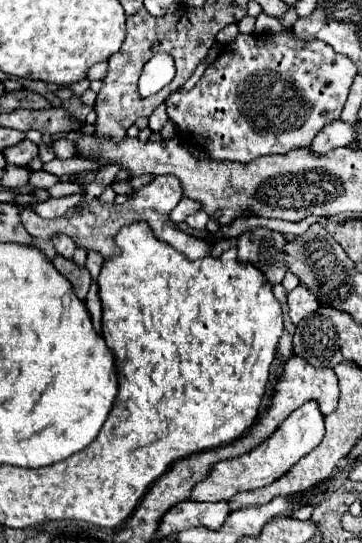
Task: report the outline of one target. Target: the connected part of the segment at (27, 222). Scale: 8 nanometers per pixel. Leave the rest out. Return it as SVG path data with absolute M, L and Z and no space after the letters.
M159 175L155 177L149 185L135 189L133 195L127 197L127 201L123 205L117 203L103 203L99 197L95 197L91 203L85 203L83 207L79 207L71 217L57 217L57 219L43 219L39 217L31 207L23 207L21 211L21 223L25 225L25 229L39 239L51 239L53 233L65 233L69 235L77 245L83 245L87 251L95 249L99 251L103 257L113 257L117 255L117 247L113 245L113 237L117 233L117 229L121 229L123 225L129 225L133 221L147 221L149 227L153 229L155 237L169 243L171 247L179 249L181 253L185 253L189 259L201 259L209 253L209 243L203 239L197 239L185 231L181 231L171 219L169 213L173 211L173 207L179 203L183 195L181 183L177 177L173 175Z

